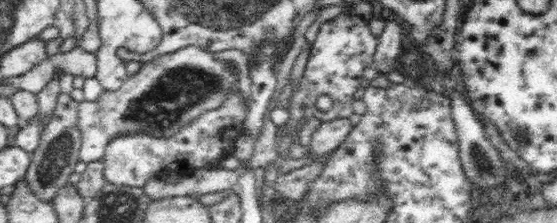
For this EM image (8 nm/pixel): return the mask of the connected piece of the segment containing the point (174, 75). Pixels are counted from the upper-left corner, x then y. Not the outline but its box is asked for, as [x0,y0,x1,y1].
[80,43,239,164]

